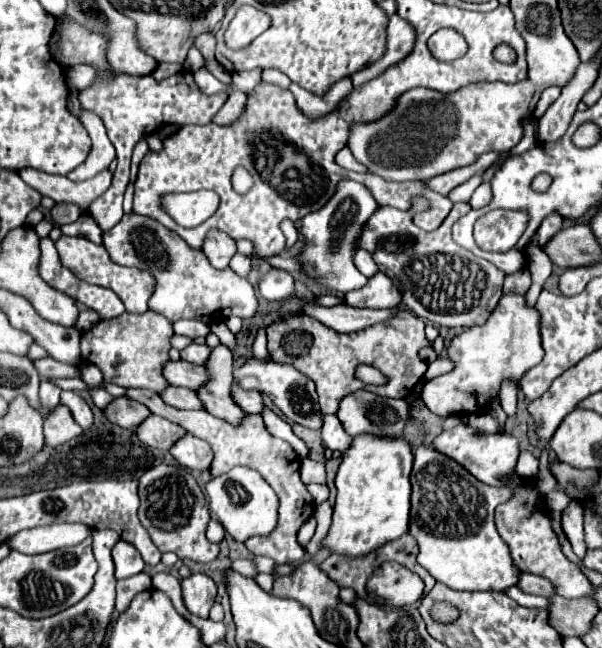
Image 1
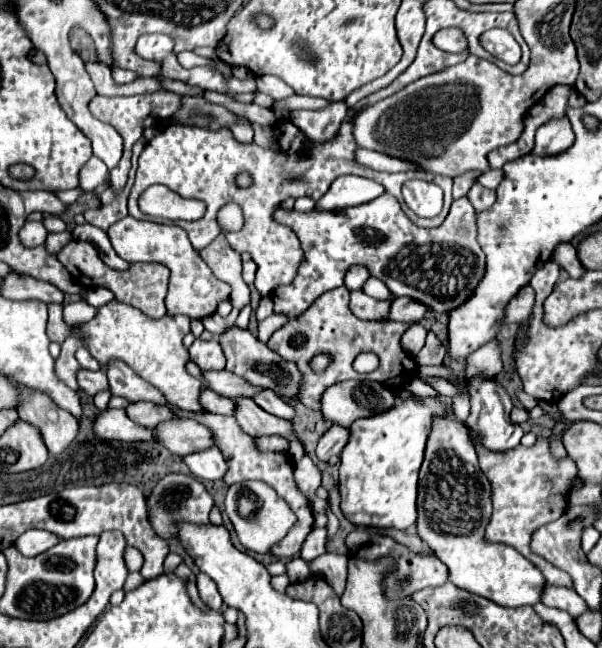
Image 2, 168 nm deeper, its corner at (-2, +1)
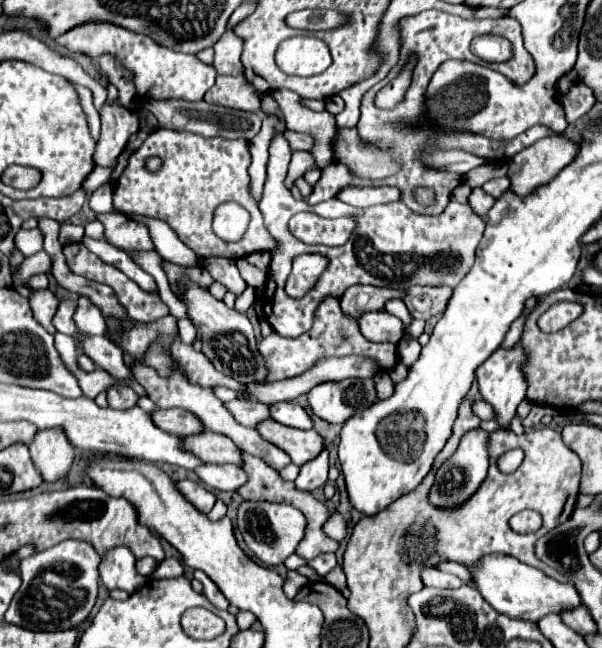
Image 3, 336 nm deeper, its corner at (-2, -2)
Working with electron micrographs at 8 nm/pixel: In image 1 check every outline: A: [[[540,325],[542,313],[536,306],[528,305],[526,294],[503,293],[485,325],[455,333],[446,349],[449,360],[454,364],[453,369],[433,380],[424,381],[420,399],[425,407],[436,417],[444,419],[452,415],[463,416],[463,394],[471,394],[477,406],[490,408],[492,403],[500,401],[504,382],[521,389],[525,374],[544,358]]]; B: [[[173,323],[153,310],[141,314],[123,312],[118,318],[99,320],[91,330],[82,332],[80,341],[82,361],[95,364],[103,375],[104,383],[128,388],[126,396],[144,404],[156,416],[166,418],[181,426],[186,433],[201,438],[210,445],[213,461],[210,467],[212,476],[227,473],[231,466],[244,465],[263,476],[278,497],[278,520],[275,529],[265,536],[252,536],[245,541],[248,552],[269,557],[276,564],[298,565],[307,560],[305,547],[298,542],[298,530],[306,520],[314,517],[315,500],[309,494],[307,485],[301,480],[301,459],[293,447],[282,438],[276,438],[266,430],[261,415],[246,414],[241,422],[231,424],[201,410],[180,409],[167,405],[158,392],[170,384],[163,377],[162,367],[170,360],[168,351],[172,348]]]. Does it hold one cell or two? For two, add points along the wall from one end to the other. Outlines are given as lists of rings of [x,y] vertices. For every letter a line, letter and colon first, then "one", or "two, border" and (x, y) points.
A: one
B: two, border (128, 389), (139, 387), (157, 392)

